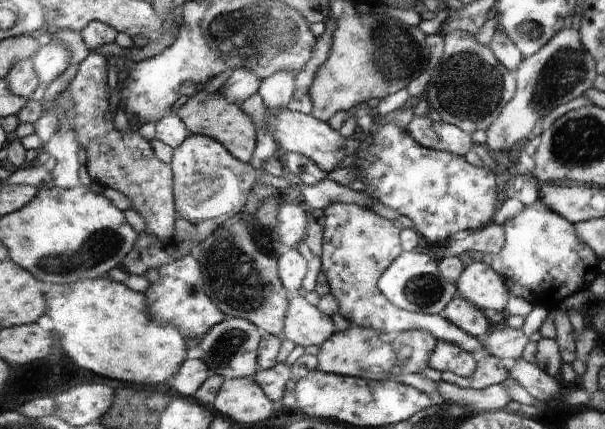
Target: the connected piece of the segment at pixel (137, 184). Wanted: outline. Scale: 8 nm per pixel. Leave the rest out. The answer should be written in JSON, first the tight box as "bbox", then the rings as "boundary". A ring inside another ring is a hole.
{"bbox":[73,52,177,240],"boundary":[[[92,52],[79,66],[73,81],[77,100],[77,134],[88,152],[87,167],[93,180],[104,188],[114,188],[131,199],[133,209],[146,218],[146,231],[161,240],[174,238],[177,226],[173,208],[173,178],[170,164],[159,162],[151,141],[140,130],[119,130],[115,124],[116,100],[109,86],[109,62],[106,56]]]}

